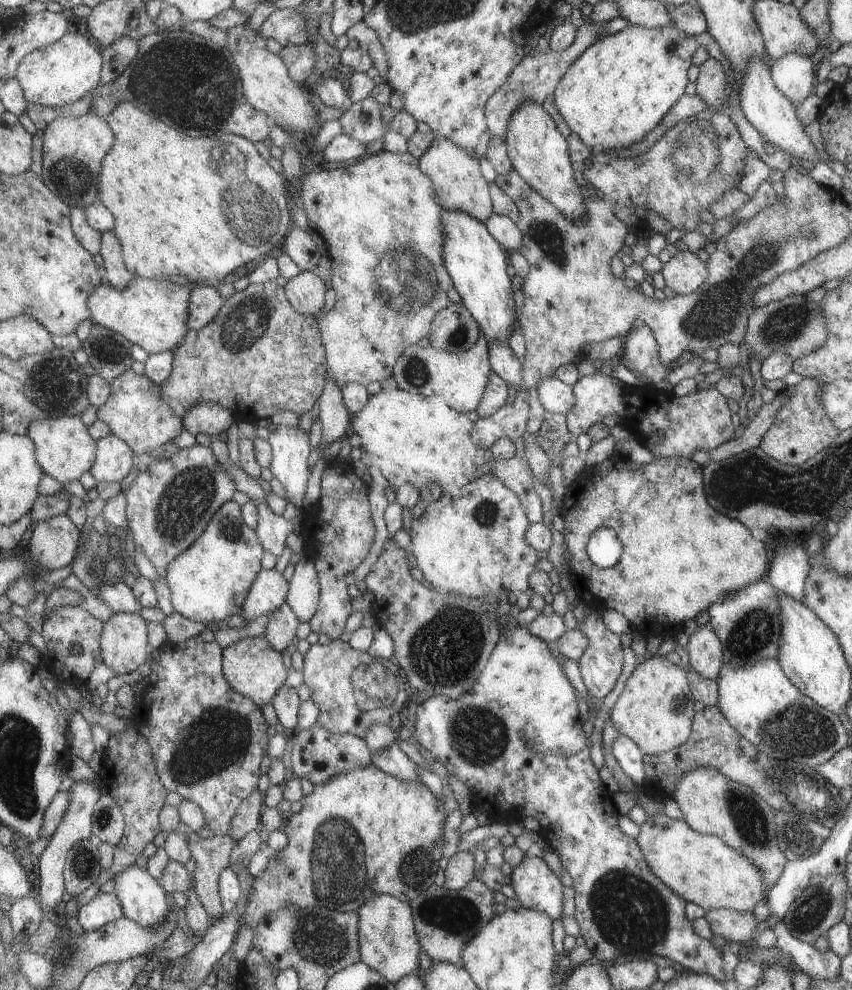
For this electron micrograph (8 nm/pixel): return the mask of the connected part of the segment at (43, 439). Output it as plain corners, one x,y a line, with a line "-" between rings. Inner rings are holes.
62,416
60,418
44,418
31,424
29,435
37,446
38,462
41,463
46,475
54,476
63,482
76,482
86,472
94,468
99,453
99,441
91,433
91,427
80,416

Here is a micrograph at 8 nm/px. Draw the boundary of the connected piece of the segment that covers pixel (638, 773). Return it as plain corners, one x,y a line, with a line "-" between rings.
618,734
612,744
612,754
632,780
642,784
645,780
646,767
643,761
643,750
637,742
634,742
624,734

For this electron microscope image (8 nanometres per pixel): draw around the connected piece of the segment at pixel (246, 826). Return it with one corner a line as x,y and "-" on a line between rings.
254,790
251,797
244,800
239,806
238,812
231,821
228,836
232,836
238,842
243,836
252,832
264,807
264,793

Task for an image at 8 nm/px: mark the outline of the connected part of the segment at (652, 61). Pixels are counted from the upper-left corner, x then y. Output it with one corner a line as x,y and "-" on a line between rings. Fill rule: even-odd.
670,24
662,28
628,25
622,31
600,38
567,68
552,94
553,103
571,132
579,134
592,149
622,149
643,141
684,94
688,84
686,72
692,66
692,56
698,48
694,38
704,38
703,47
709,56
724,66
729,90
727,112
746,147
756,151
770,169
782,172
789,169
793,159
790,152
776,150
768,154
764,151
762,137
748,122
739,104
742,90
738,90
734,82
734,72
730,70
720,46
707,31
689,35

